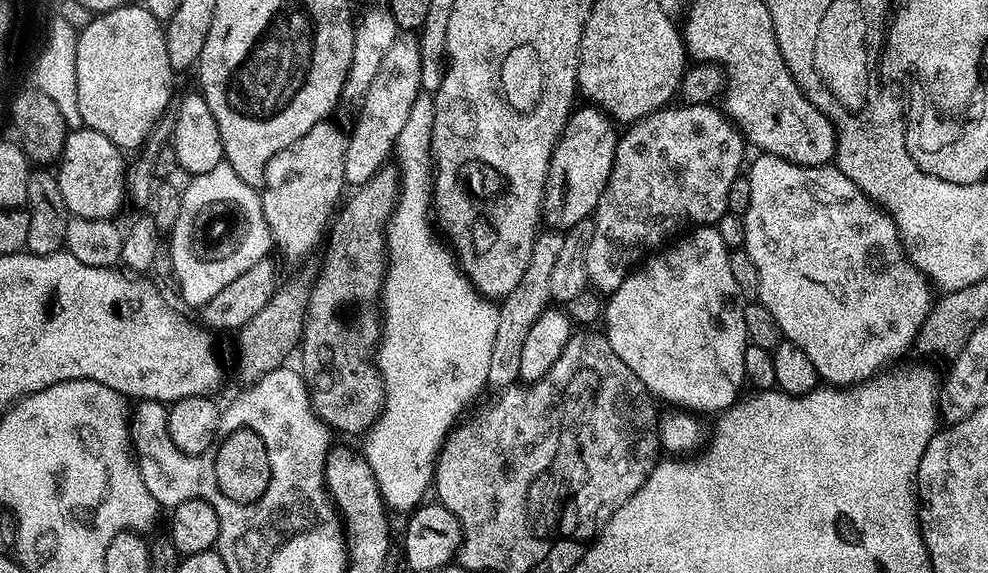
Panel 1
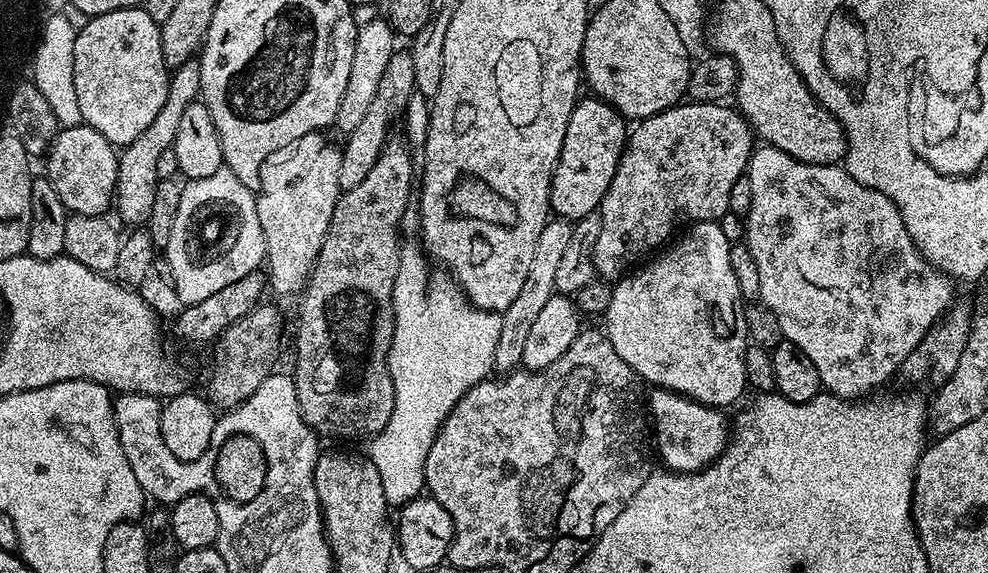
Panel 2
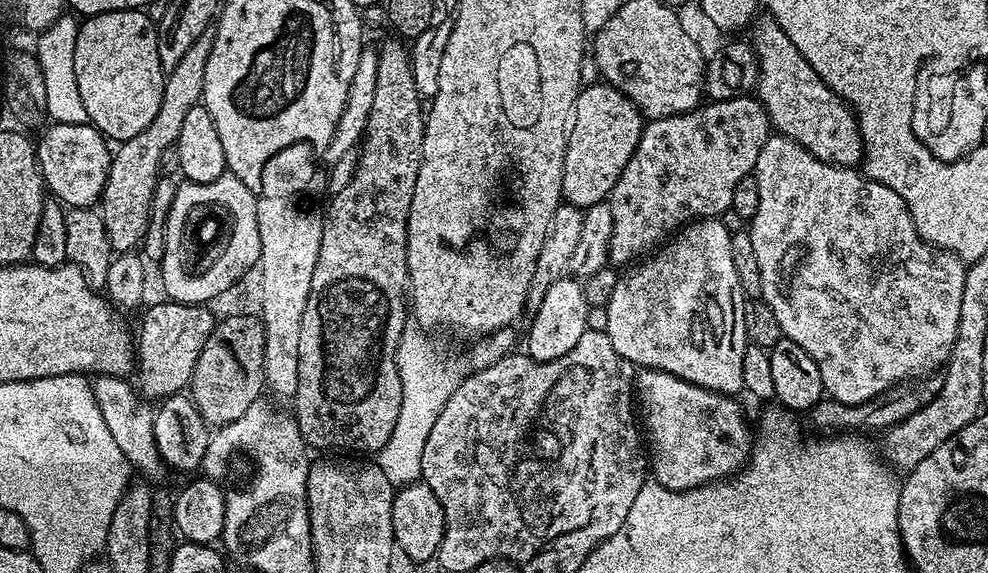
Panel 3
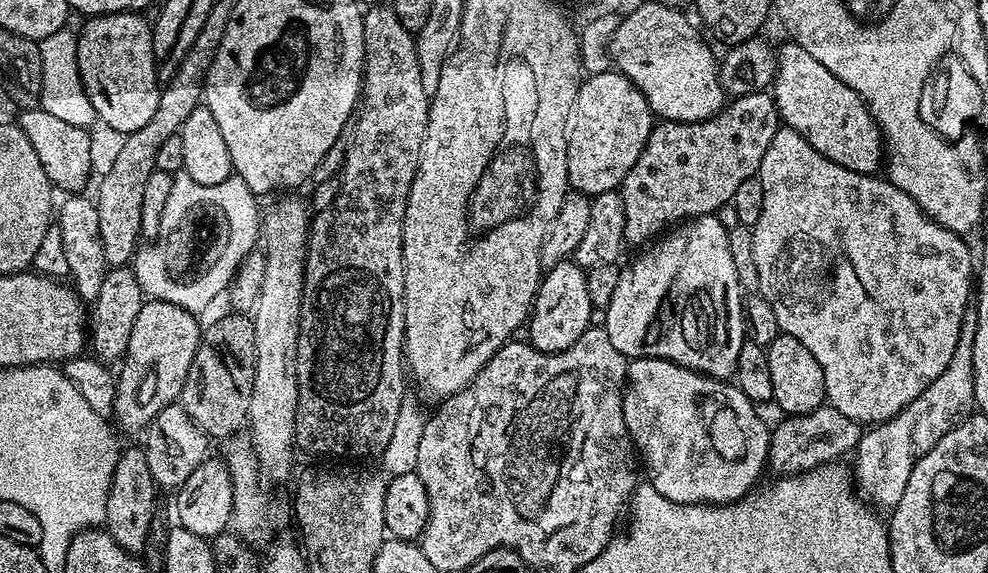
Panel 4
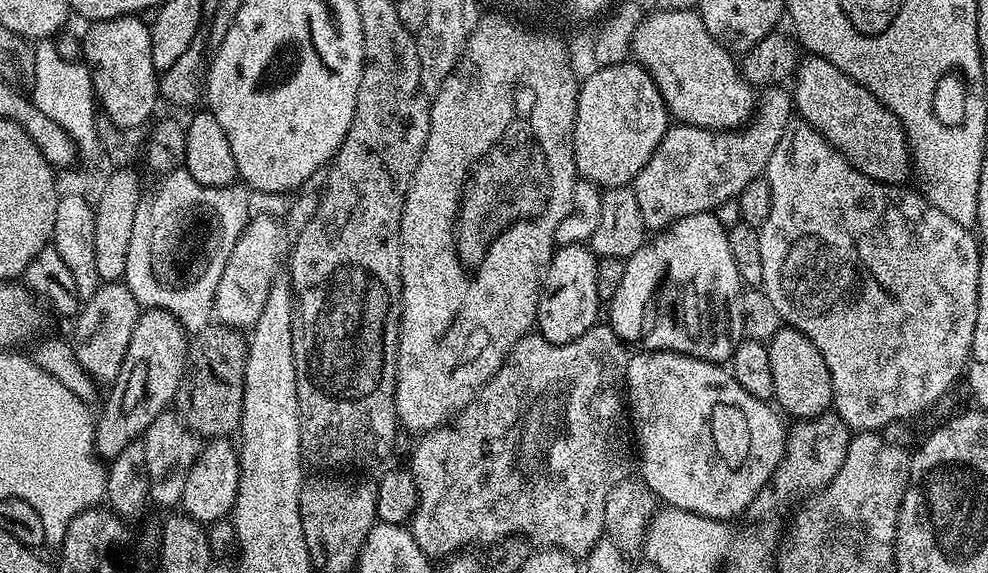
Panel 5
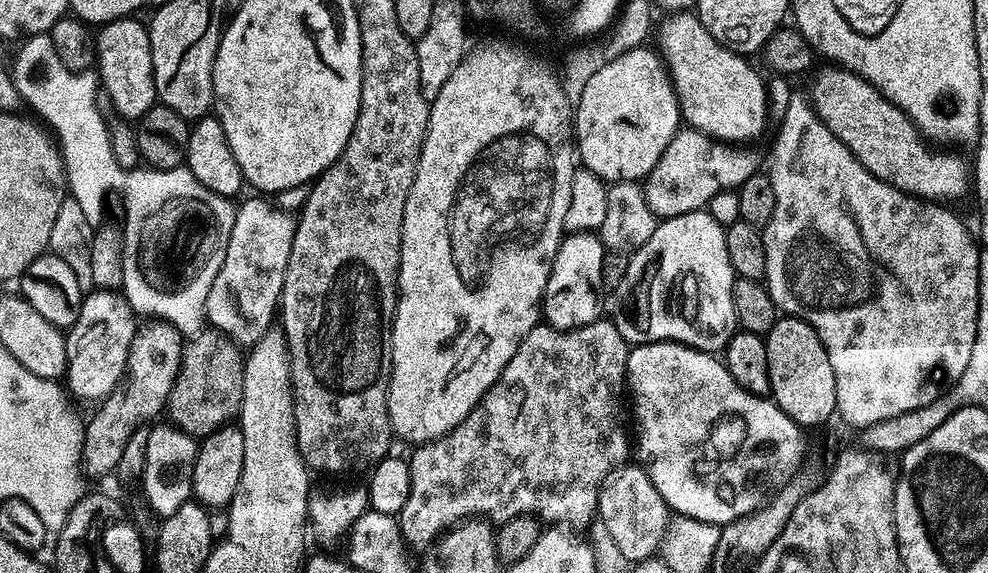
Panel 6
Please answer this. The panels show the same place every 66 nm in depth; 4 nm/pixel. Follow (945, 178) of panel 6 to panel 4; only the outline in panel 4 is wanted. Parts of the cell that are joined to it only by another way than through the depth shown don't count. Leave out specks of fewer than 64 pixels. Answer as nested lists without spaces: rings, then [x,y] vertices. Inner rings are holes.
[[[787,43],[778,48],[778,111],[781,121],[798,130],[798,134],[802,134],[818,154],[830,158],[830,162],[838,162],[838,166],[863,176],[873,175],[876,167],[885,163],[886,145],[868,103],[850,90],[842,78],[834,78],[818,58],[806,54],[800,44]]]

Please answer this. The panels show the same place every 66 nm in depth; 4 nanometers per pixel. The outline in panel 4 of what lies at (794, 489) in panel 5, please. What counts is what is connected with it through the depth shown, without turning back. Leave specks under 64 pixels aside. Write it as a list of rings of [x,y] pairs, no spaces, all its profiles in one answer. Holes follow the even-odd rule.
[[[824,403],[808,414],[788,416],[771,431],[769,465],[780,476],[796,475],[799,472],[812,471],[824,464],[839,461],[846,452],[853,453],[861,440],[863,425],[848,418],[829,403]]]

